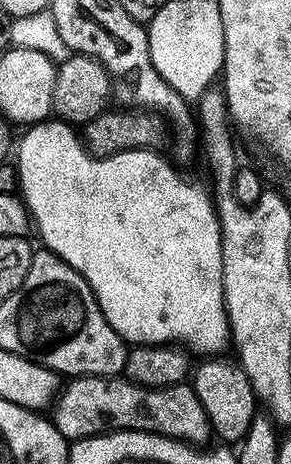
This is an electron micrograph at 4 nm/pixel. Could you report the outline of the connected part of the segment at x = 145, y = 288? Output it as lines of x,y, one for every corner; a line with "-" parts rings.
58,118
48,119
44,123
32,124
26,129
27,133
23,136
23,141
18,141
17,152
19,148
19,162
17,161
18,169
18,191
21,193
21,197
30,212
30,219
33,221
34,231
39,231
39,236
43,239
42,247
48,252
57,254
65,262
69,262
69,266
73,266
73,270
77,270
77,274
81,274
85,278
85,282
89,282
89,286
93,290
93,294
97,298
97,302
101,306
101,310
105,314
105,318
109,322
109,326
113,326
113,330
117,330
117,334
123,337
127,341
128,345
138,346
141,344
174,344
176,346
182,346
184,349
190,350
192,353
200,352
200,357
211,358
216,354
223,354
229,348
229,341
231,338
231,327
227,324
227,311
225,310
225,302
223,301
223,283
221,282
221,274
223,273
223,259
221,258
221,238
223,237
219,232
219,213
215,210
215,202
210,191
207,192
198,184
195,180
190,180
187,176
182,176
177,169
176,165
172,163
170,159
166,160
165,157
159,156
158,151
148,150
145,148
138,148
137,150
129,150
128,152
118,152
112,156
92,156
87,150
86,144
83,143
80,133
76,131
72,125
64,124
62,120

